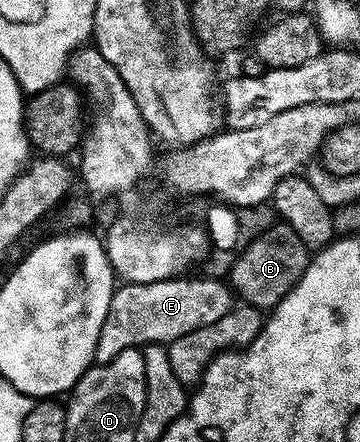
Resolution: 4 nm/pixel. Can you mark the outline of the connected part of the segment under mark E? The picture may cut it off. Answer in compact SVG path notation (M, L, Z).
M175 275L166 281L142 285L125 283L114 288L107 319L99 331L96 364L105 365L128 349L174 341L179 335L199 331L199 327L223 319L223 315L233 310L235 294L224 280L208 275L193 276Z

